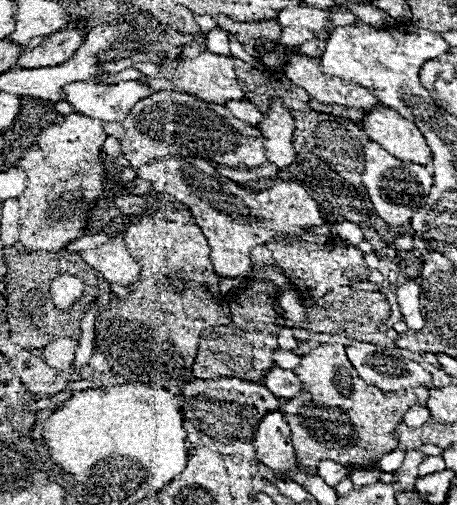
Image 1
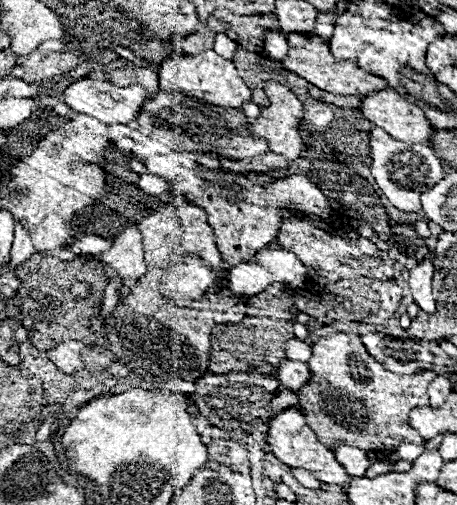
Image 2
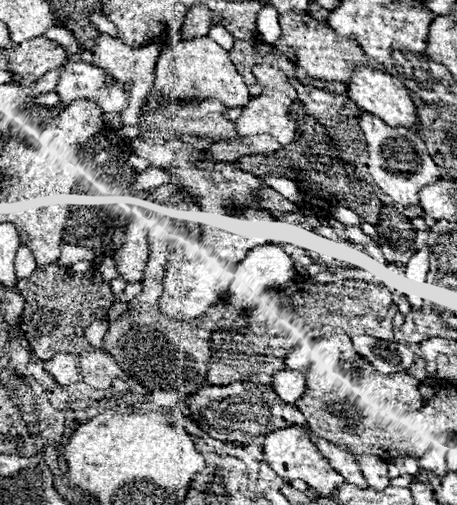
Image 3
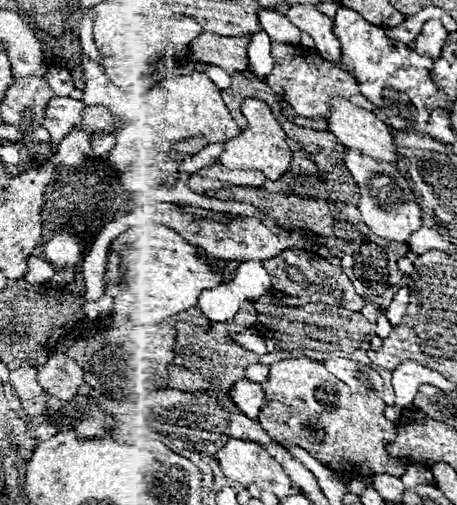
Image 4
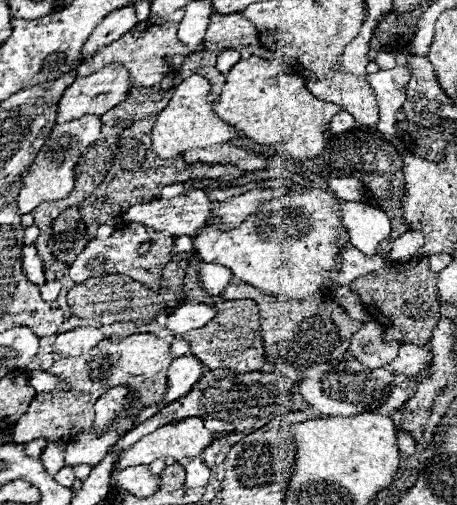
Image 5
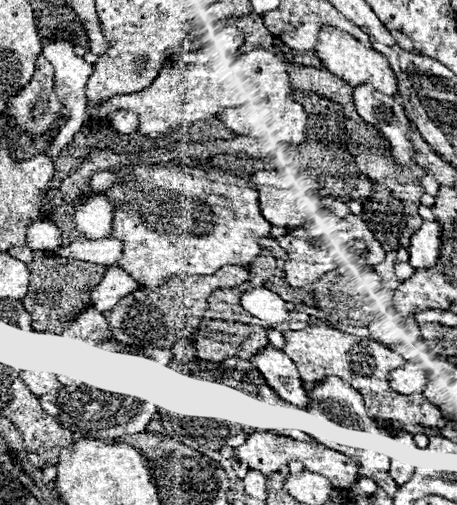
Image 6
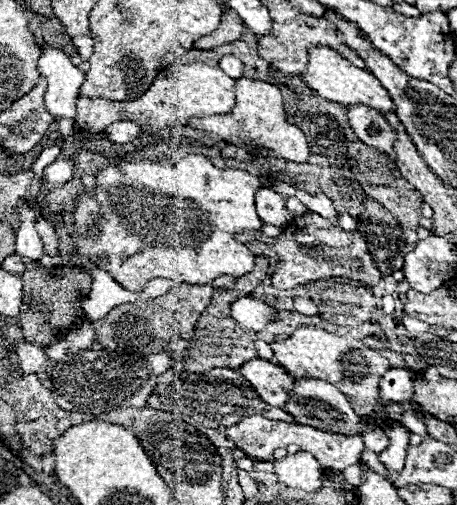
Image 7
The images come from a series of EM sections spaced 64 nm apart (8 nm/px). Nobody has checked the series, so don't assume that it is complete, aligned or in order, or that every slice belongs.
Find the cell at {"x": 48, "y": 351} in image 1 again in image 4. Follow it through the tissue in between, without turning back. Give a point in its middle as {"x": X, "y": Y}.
{"x": 24, "y": 382}

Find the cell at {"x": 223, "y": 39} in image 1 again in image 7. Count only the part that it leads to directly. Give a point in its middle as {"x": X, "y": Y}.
{"x": 233, "y": 67}

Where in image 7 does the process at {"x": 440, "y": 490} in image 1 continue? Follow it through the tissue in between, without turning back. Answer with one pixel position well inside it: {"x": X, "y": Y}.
{"x": 420, "y": 497}

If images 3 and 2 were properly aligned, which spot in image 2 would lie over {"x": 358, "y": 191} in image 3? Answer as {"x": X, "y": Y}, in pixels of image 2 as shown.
{"x": 363, "y": 199}

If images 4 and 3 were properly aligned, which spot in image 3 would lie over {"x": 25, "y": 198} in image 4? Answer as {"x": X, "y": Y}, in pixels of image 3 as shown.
{"x": 48, "y": 174}

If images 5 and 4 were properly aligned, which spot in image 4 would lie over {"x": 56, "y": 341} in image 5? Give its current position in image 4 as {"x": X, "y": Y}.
{"x": 372, "y": 372}

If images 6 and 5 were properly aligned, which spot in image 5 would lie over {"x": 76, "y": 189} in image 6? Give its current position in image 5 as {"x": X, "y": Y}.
{"x": 386, "y": 196}

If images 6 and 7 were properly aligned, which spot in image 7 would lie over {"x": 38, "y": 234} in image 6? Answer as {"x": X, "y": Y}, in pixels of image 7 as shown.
{"x": 31, "y": 242}

